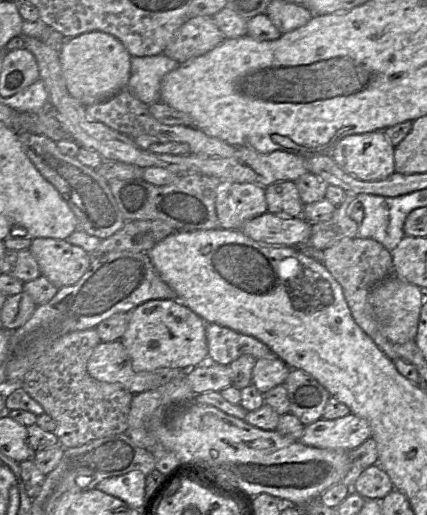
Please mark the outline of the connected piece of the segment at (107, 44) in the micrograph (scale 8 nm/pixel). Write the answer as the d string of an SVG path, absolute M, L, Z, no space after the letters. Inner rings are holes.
M94 31L66 39L59 59L70 95L82 105L102 103L127 88L132 56L114 36Z

